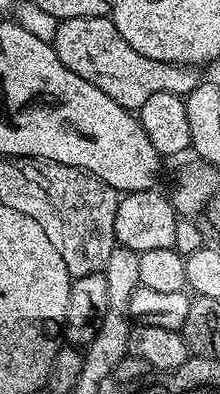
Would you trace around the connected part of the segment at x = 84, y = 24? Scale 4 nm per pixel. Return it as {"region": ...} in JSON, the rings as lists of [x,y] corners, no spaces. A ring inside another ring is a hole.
{"region":[[[111,16],[63,18],[51,46],[56,50],[58,59],[62,59],[65,67],[74,71],[78,79],[86,79],[86,83],[98,87],[98,91],[110,95],[114,103],[129,111],[140,110],[150,95],[173,93],[185,98],[202,80],[201,70],[195,65],[166,63],[138,55],[138,51],[134,51],[134,47],[118,35],[118,27],[114,27]]]}

